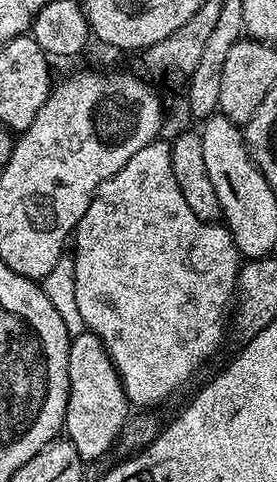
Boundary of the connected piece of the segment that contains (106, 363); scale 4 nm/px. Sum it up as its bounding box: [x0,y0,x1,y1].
[65,331,128,461]

